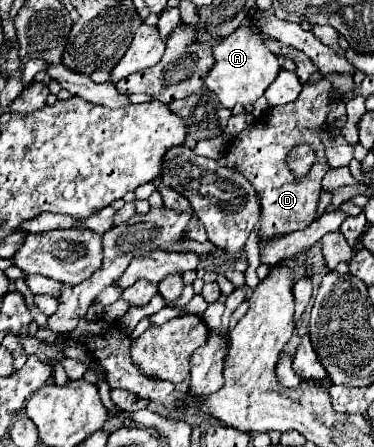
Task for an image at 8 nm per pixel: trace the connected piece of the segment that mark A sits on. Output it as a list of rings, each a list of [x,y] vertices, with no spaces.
[[[242,24],[238,30],[234,30],[234,34],[230,34],[222,42],[218,42],[218,46],[212,48],[214,66],[206,78],[206,86],[216,92],[222,106],[234,108],[236,104],[254,104],[264,94],[264,90],[276,80],[280,72],[280,62],[278,56],[264,46],[264,40],[266,38],[254,32],[248,24]]]

